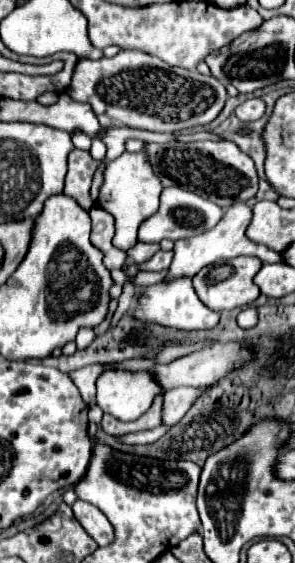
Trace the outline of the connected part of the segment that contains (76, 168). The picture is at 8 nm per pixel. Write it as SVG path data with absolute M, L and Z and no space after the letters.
M73 150L69 154L69 172L65 178L63 192L67 192L67 196L79 202L83 210L93 208L91 184L99 166L101 166L101 160L93 160L87 150Z

